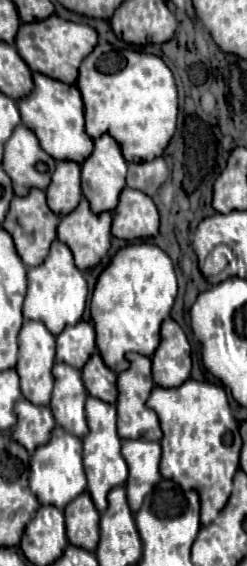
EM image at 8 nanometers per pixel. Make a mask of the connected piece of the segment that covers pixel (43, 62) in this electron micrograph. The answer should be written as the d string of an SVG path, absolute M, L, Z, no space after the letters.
M50 16L48 20L32 24L22 24L16 36L16 48L32 72L46 74L66 84L76 84L78 66L92 52L92 48L96 48L96 44L98 44L98 34L94 28L62 20L58 16Z

